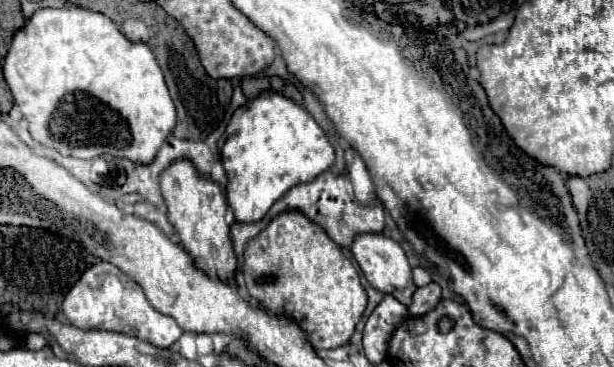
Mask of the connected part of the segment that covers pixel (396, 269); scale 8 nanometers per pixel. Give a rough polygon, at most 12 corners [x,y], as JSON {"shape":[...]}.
{"shape":[[362,234],[352,256],[378,292],[412,304],[416,284],[398,242]]}

